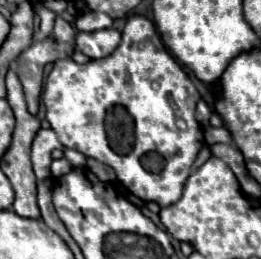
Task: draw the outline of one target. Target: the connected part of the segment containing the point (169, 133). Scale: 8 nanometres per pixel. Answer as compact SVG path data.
M130 16L122 30L122 42L106 58L86 64L76 64L70 58L56 60L46 78L42 100L46 106L46 120L58 134L58 140L66 148L74 148L88 158L112 166L118 180L134 196L160 206L174 204L182 196L190 166L205 142L204 131L195 116L200 94L182 66L170 56L148 18Z

